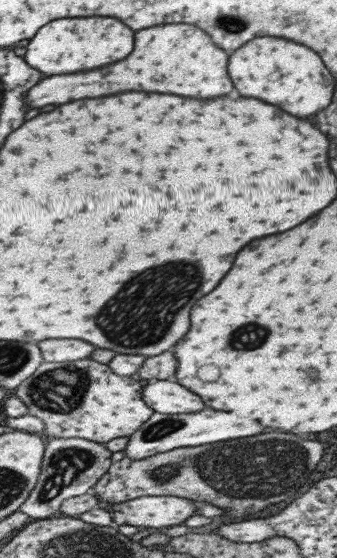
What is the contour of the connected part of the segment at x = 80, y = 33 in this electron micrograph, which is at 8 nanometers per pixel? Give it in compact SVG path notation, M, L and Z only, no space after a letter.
M59 18L45 24L27 44L25 60L47 76L73 74L123 60L133 50L133 30L117 18Z

